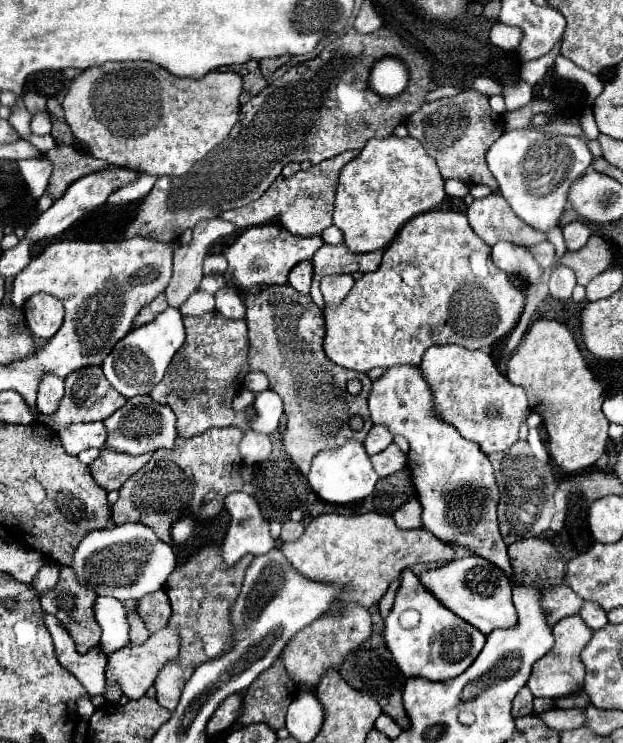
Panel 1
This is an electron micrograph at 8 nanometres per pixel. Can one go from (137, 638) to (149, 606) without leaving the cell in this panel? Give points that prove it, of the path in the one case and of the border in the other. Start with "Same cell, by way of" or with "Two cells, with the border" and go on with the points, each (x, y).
Two cells, with the border (135, 610), (137, 614), (142, 618), (142, 621), (144, 622), (146, 629), (148, 629), (148, 631), (151, 634)

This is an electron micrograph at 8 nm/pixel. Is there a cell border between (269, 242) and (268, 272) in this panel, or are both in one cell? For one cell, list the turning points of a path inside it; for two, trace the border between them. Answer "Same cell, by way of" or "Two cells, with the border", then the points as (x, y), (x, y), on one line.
Same cell, by way of (271, 259)

